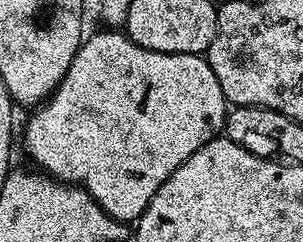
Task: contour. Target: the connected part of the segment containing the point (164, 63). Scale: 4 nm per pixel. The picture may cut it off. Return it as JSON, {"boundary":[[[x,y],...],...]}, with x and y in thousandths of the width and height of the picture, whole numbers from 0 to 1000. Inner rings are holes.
{"boundary":[[[333,124],[337,132],[310,132],[281,153],[271,169],[271,186],[257,194],[257,219],[251,240],[238,240],[238,273],[224,273],[224,306],[211,306],[211,322],[198,339],[198,355],[172,384],[165,409],[122,434],[109,450],[112,463],[99,479],[99,500],[86,512],[86,628],[116,661],[122,690],[135,698],[155,727],[175,727],[182,744],[198,744],[211,760],[238,760],[254,773],[274,777],[297,814],[320,843],[347,868],[360,893],[399,909],[406,917],[452,913],[459,893],[475,884],[475,868],[488,851],[488,835],[502,835],[502,802],[515,802],[515,785],[535,764],[535,756],[571,719],[581,698],[607,669],[620,669],[620,653],[634,653],[634,636],[647,636],[647,620],[660,620],[677,595],[700,574],[710,574],[746,525],[746,471],[752,459],[752,417],[746,393],[726,372],[726,339],[713,339],[713,306],[700,306],[700,273],[680,252],[677,227],[657,223],[637,231],[634,223],[554,223],[551,215],[518,215],[515,207],[488,207],[475,190],[462,190],[449,174],[436,174],[429,153],[416,145],[403,124]]]}

